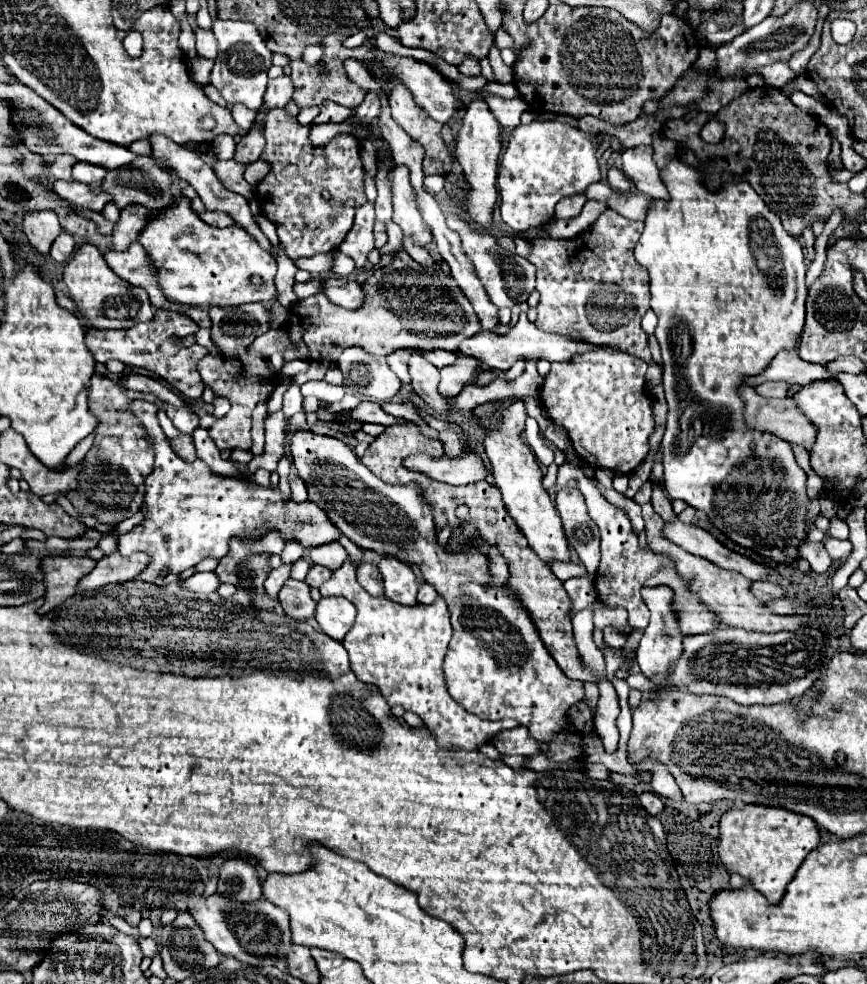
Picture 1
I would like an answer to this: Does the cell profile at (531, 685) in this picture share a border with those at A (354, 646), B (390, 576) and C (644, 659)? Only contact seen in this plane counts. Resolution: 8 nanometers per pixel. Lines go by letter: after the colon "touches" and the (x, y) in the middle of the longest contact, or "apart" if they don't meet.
A: touches (445, 678)
B: touches (397, 557)
C: apart

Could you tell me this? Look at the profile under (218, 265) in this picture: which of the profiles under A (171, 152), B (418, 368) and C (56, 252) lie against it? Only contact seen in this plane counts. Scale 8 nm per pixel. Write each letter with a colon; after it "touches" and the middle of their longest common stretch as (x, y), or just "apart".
A: touches (253, 237)
B: apart
C: apart

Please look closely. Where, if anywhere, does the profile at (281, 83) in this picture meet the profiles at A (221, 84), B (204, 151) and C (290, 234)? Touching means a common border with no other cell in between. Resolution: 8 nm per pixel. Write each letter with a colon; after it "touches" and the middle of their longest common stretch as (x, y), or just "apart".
A: touches (265, 92)
B: apart
C: touches (276, 107)

